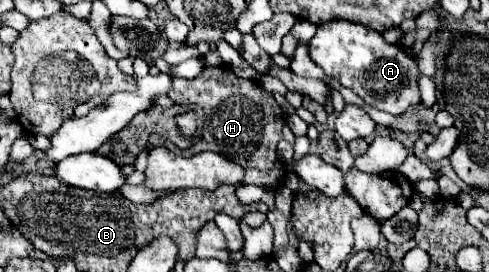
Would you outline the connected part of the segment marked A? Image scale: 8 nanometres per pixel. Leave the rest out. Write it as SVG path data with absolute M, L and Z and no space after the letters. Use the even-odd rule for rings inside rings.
M328 21L318 25L316 35L308 41L310 59L324 69L326 75L340 81L342 87L352 89L370 107L400 115L410 107L420 107L422 97L418 77L422 75L418 63L400 45L386 43L384 37L368 27L348 21Z

